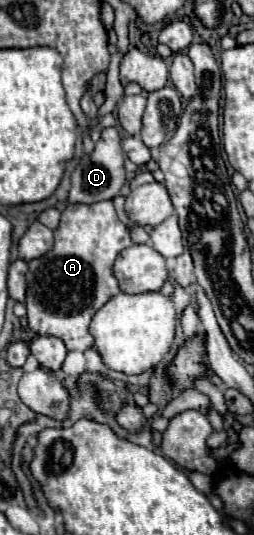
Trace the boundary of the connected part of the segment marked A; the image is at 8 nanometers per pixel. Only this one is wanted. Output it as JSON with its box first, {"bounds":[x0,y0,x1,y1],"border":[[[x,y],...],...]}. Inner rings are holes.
{"bounds":[27,200,131,350],"border":[[[111,200],[97,204],[67,204],[61,212],[61,222],[55,228],[55,244],[53,248],[37,260],[29,262],[27,270],[27,320],[29,328],[39,336],[57,336],[63,340],[67,350],[87,350],[93,346],[93,336],[89,332],[89,322],[93,314],[115,294],[119,294],[119,284],[113,276],[113,262],[117,254],[131,246],[129,228],[117,218]]]}

